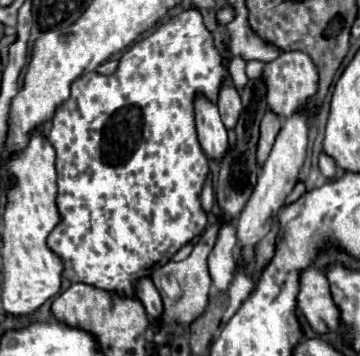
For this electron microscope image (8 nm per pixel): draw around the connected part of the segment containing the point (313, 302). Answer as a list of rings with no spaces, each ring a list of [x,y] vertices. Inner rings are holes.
[[[314,266],[300,272],[298,310],[306,316],[316,334],[326,334],[340,328],[340,312],[332,302],[328,280]]]

